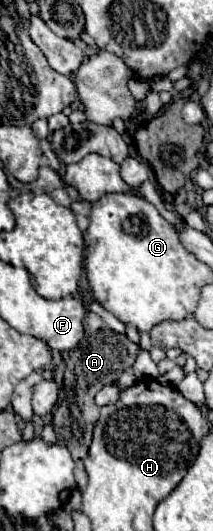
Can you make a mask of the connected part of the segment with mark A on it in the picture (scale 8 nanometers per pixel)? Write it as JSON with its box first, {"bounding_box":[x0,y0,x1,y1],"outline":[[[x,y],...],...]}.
{"bounding_box":[53,327,141,489],"outline":[[[107,327],[101,331],[85,337],[73,351],[69,351],[65,377],[63,377],[63,401],[59,403],[57,411],[53,413],[53,431],[57,435],[57,441],[67,441],[67,449],[73,455],[75,461],[75,481],[79,489],[87,485],[87,473],[83,467],[83,457],[87,455],[93,425],[99,419],[99,407],[95,403],[95,395],[115,381],[119,373],[127,371],[133,363],[137,353],[141,351],[139,343],[133,343],[127,339],[125,333],[115,333]]]}

